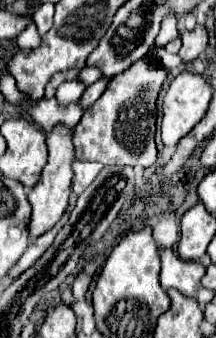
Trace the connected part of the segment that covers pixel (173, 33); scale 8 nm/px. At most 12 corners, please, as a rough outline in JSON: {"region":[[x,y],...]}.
{"region":[[174,16],[164,20],[156,48],[164,48],[178,36]]}

